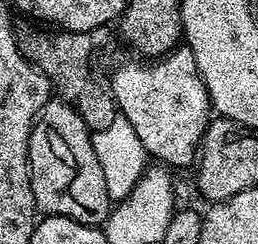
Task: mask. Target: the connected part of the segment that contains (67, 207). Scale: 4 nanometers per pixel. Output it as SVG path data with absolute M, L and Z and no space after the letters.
M51 97L38 111L38 118L34 120L30 134L30 180L34 206L43 216L68 217L89 227L105 224L112 210L112 200L108 185L104 185L104 173L100 170L96 149L92 149L91 134L80 113L76 113L76 109L72 109L63 99Z

